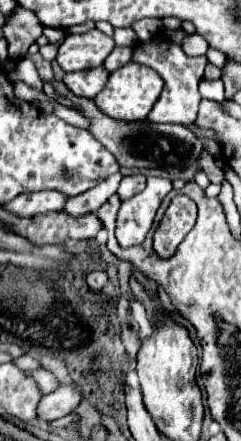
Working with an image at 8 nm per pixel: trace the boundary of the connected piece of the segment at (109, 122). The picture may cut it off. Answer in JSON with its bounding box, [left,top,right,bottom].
[50,81,202,171]

